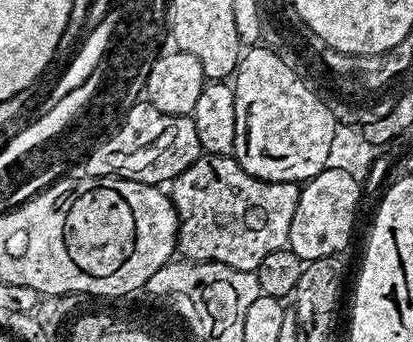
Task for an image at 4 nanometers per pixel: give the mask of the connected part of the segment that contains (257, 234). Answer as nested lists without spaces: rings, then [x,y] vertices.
[[[234,155],[200,156],[169,188],[175,213],[179,215],[178,251],[188,260],[215,260],[237,270],[254,272],[265,254],[288,247],[299,190],[299,184],[253,178]]]

